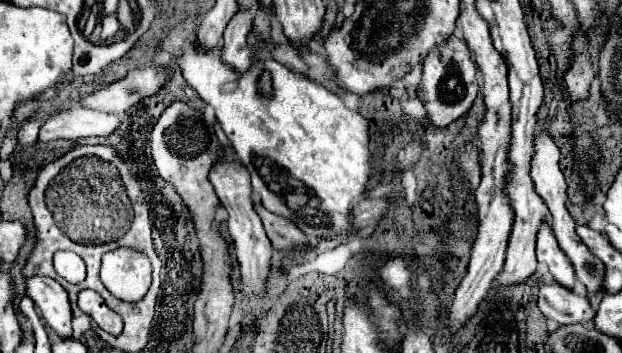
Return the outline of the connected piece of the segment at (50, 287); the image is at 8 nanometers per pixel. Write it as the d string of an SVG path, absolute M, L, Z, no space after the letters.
M29 277L25 279L25 293L33 299L47 325L55 329L59 337L71 337L71 307L67 291L55 279Z

